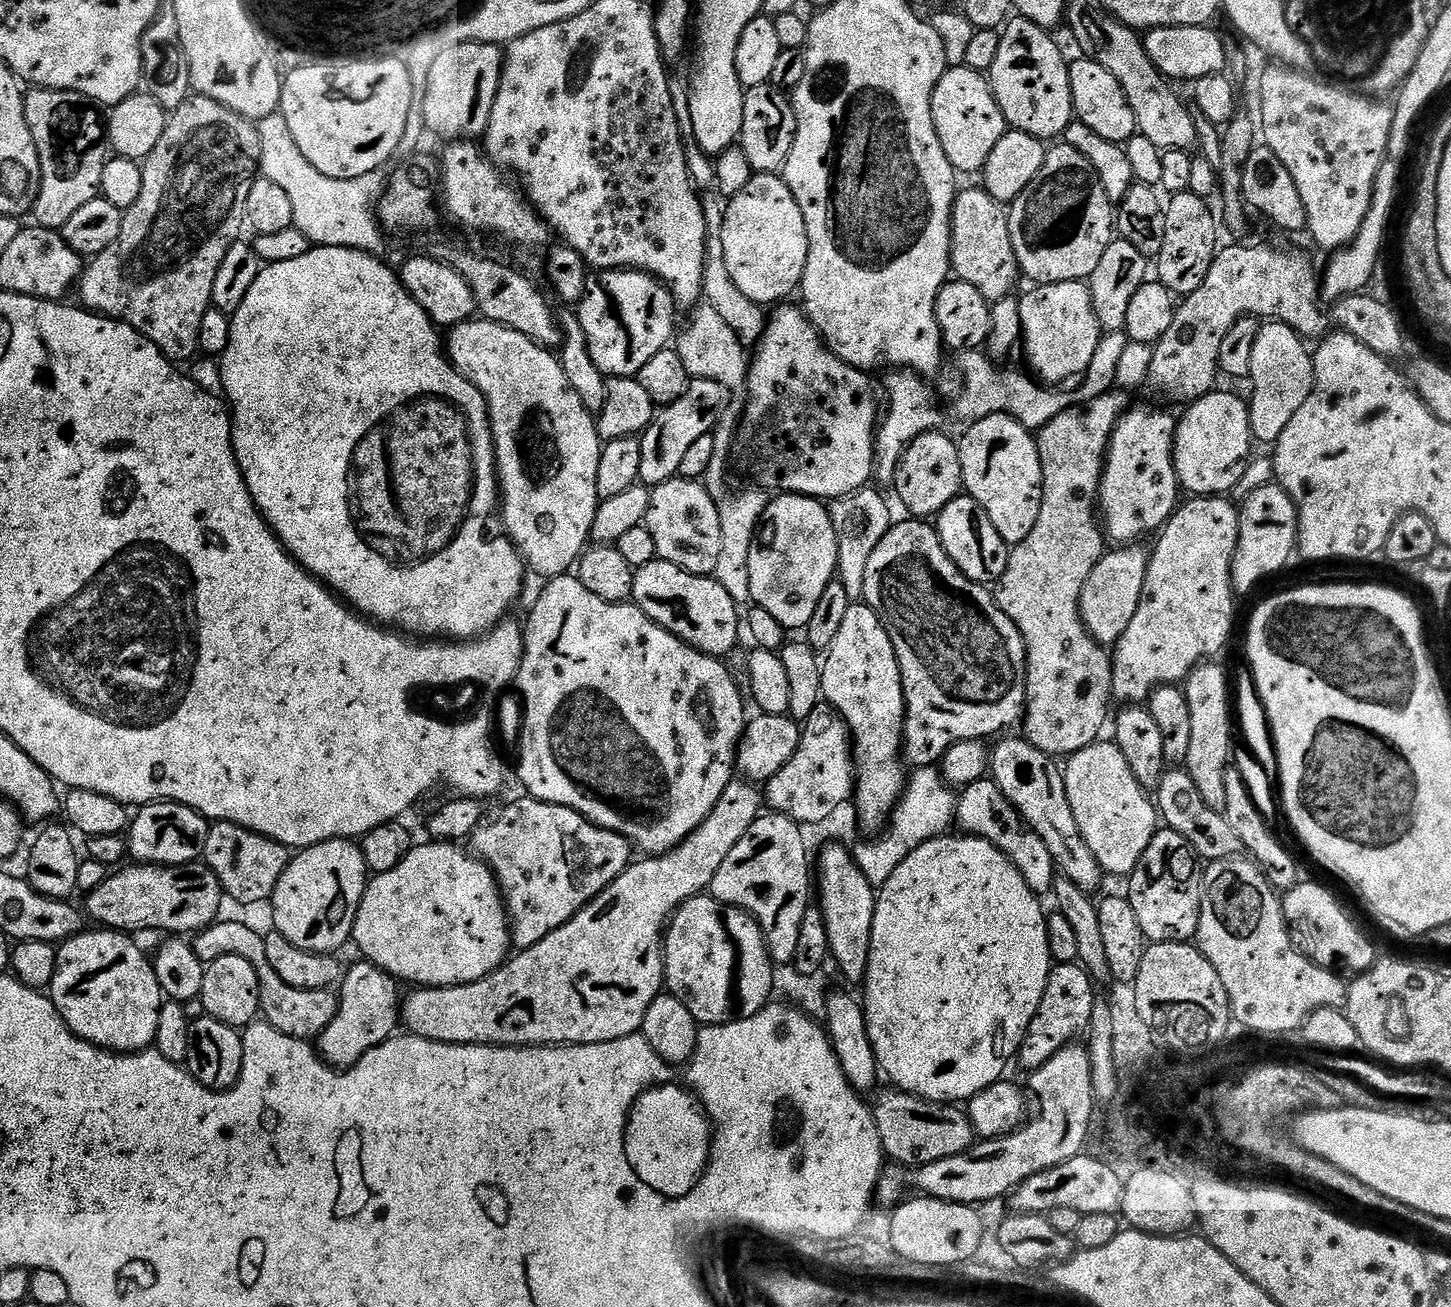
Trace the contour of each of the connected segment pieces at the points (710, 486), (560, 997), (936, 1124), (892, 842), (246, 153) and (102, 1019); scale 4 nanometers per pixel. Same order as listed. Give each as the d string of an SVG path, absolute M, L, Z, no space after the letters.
M706 302L691 309L692 321L683 325L682 331L675 337L674 347L676 353L682 358L682 366L686 366L689 377L698 380L716 382L728 392L728 408L722 414L722 418L716 424L716 430L712 433L714 438L714 458L710 458L710 466L702 477L702 483L708 489L708 493L716 500L718 506L718 518L722 522L722 554L718 558L718 566L714 573L714 579L734 598L738 606L752 604L750 594L750 554L754 547L754 541L758 536L758 529L764 518L764 511L768 509L768 500L731 500L724 489L724 463L729 463L730 453L734 448L734 433L740 428L740 419L744 417L744 401L748 398L748 365L749 353L738 342L738 334L722 322L718 310L714 310Z
M743 778L732 779L702 826L682 841L680 847L663 856L648 856L629 864L628 869L602 894L591 900L570 922L546 934L542 942L517 951L495 972L478 982L449 988L417 987L409 991L412 993L409 996L407 993L400 1005L403 1027L411 1035L443 1044L497 1046L601 1044L637 1035L650 1004L665 987L662 933L667 929L673 912L681 904L711 889L718 866L726 862L730 850L742 842L746 830L754 826L761 814L761 789Z
M877 1091L876 1101L871 1101L870 1107L878 1126L878 1138L882 1138L884 1154L889 1161L916 1170L930 1162L942 1162L968 1151L977 1139L970 1121L961 1113L959 1116L956 1110L937 1106L910 1092L888 1091L892 1092Z
M935 767L918 768L911 773L904 795L900 797L900 802L890 817L887 831L879 838L869 839L872 840L869 844L860 844L854 848L856 864L873 888L879 890L886 878L890 878L890 874L894 874L894 870L898 870L904 859L914 850L918 850L918 846L922 846L927 840L945 835L953 827L957 799L957 793L944 781L944 775Z
M189 95L178 110L170 113L158 146L154 146L142 162L142 191L138 193L138 202L124 209L118 238L114 238L114 243L106 246L102 254L85 263L78 281L79 303L87 311L129 324L138 334L154 342L167 360L191 361L200 346L198 329L202 327L202 318L206 318L213 307L214 278L226 252L241 239L240 227L243 229L246 224L246 198L259 172L257 125L210 98Z
M85 930L77 936L72 936L69 940L64 941L56 949L56 969L54 970L54 978L50 985L50 995L54 1006L58 1010L58 1014L66 1022L66 1026L77 1036L86 1042L104 1049L105 1052L115 1052L117 1054L127 1054L130 1052L143 1052L145 1048L153 1047L156 1043L156 1035L158 1034L158 1014L160 1007L166 1002L164 991L158 986L158 978L156 970L151 959L144 957L144 952L135 944L131 935L118 932L115 930L96 930L100 932L91 932Z

